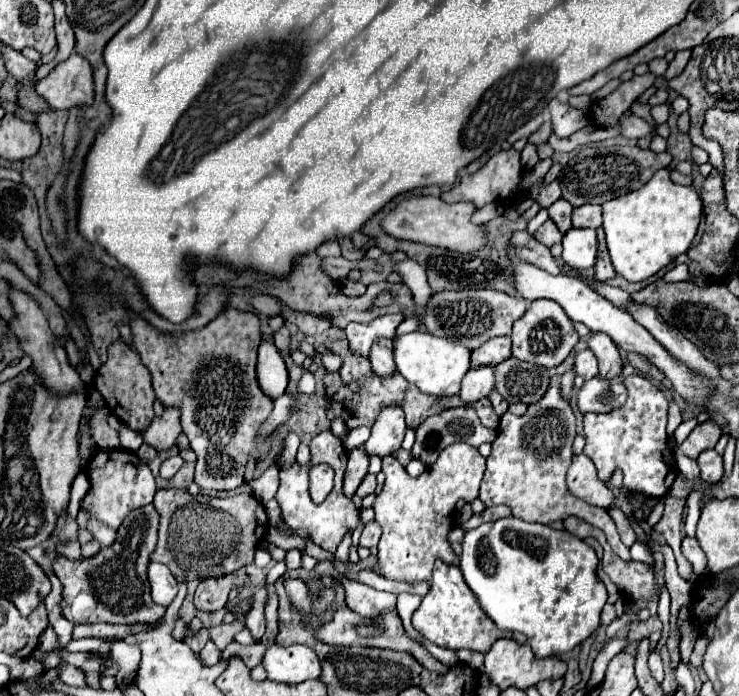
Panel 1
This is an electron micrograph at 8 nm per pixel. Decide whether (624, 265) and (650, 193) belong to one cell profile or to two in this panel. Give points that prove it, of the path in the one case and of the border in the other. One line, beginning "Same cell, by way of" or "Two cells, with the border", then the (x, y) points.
Same cell, by way of (628, 251)

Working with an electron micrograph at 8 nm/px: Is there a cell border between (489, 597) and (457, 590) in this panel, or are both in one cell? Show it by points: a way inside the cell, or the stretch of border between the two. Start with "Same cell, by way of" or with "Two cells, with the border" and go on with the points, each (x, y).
Two cells, with the border (458, 565), (467, 586), (475, 593), (481, 608), (487, 613), (487, 616), (500, 629), (524, 634), (526, 636), (526, 643)

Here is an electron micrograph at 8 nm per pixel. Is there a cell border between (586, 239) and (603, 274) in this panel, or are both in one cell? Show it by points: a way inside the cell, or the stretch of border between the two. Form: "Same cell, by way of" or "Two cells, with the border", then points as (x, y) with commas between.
Two cells, with the border (594, 267), (596, 264), (596, 257), (598, 252), (598, 240), (596, 229)

